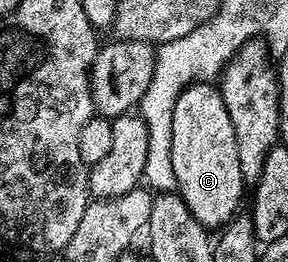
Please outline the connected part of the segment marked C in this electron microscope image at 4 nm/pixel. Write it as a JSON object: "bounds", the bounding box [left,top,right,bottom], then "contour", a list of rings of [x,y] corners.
{"bounds":[173,81,245,229],"contour":[[[207,81],[192,83],[181,92],[173,109],[173,173],[178,198],[185,201],[189,213],[202,226],[208,229],[222,228],[230,223],[240,210],[245,180],[241,173],[241,161],[238,160],[237,137],[234,135],[233,121],[226,112],[225,101],[220,88]]]}

